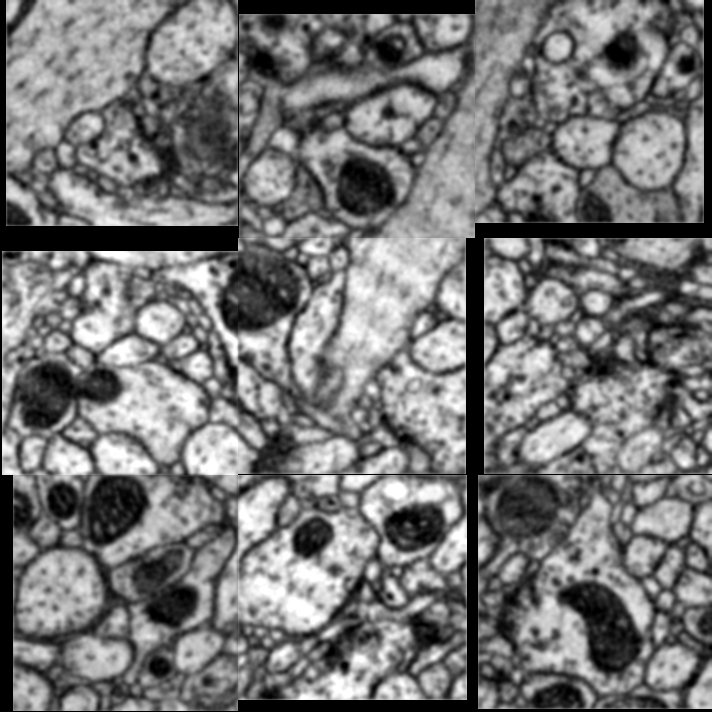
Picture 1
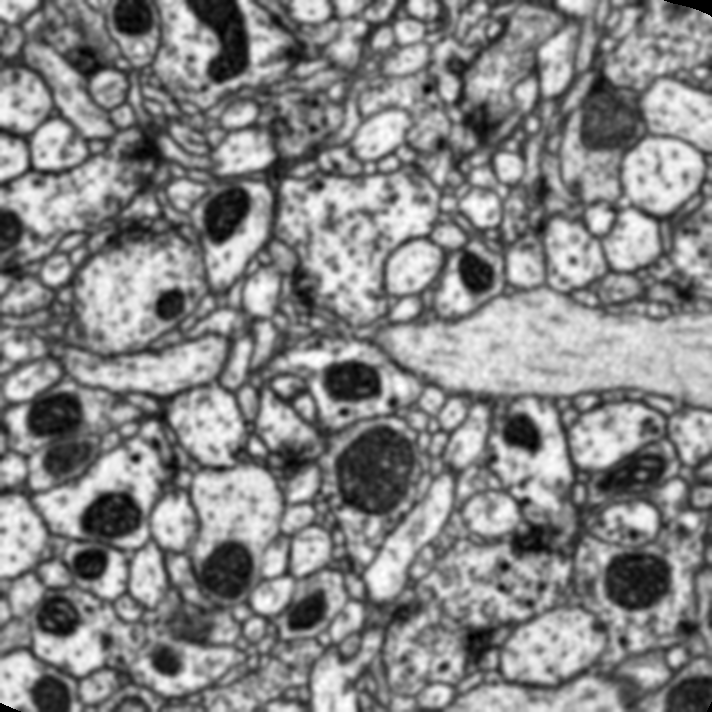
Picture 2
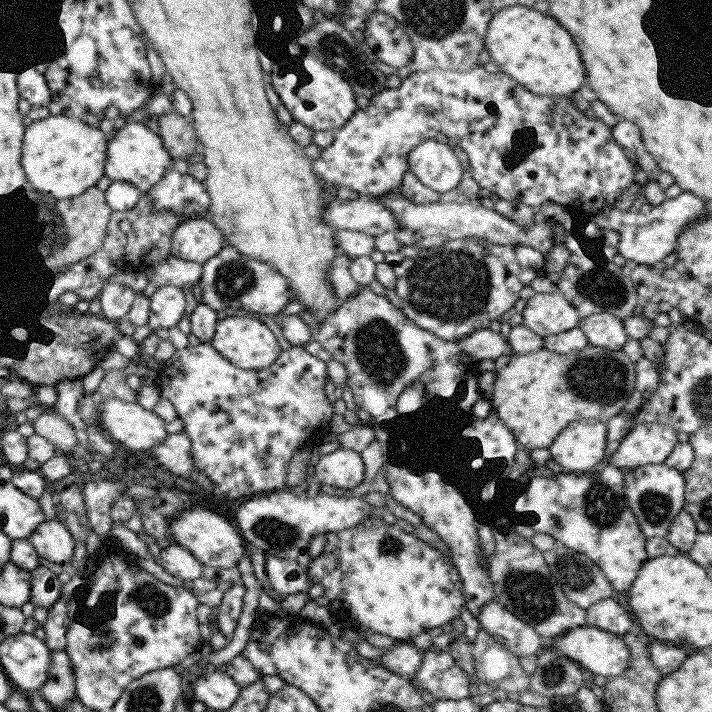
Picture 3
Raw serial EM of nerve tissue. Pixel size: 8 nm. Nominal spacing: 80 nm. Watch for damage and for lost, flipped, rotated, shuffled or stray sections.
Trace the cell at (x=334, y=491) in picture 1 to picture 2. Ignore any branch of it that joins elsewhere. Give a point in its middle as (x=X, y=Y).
(x=228, y=322)

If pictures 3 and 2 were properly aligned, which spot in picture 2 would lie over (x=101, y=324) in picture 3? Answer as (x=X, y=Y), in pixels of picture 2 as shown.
(x=494, y=141)

